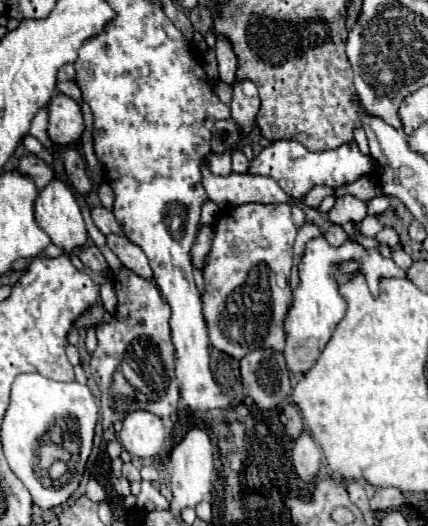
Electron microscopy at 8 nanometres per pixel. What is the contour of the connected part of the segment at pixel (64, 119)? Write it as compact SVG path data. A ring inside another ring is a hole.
M65 94L51 98L49 102L49 138L59 146L73 146L79 142L85 130L81 106Z

